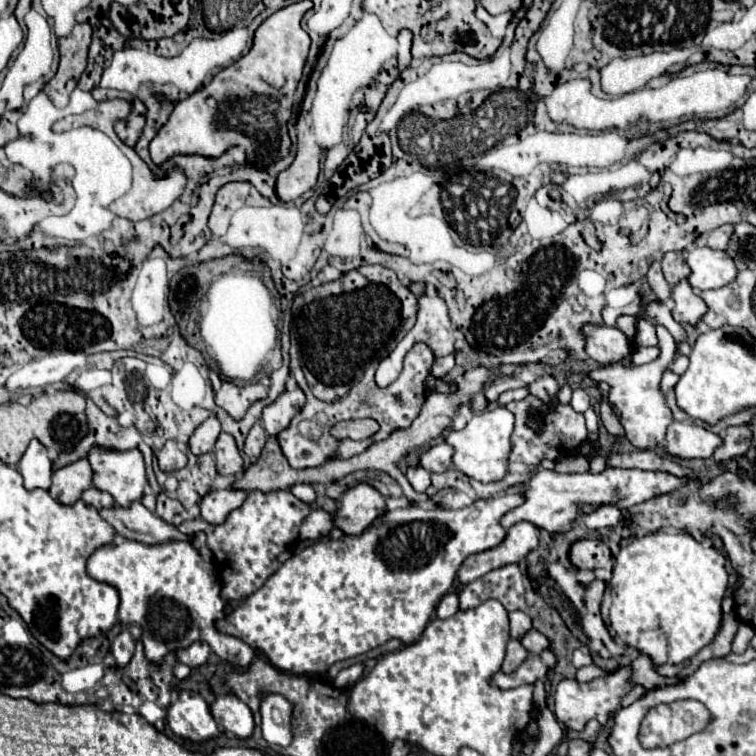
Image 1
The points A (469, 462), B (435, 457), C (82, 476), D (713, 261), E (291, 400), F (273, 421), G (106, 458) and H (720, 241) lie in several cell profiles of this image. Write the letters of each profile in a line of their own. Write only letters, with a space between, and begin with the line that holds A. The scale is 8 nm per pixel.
A
B
C
D
E F
G
H

